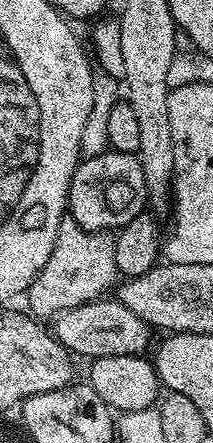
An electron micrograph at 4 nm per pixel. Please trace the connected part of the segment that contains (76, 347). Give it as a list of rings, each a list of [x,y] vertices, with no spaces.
[[[117,298],[93,300],[91,304],[78,306],[53,317],[52,335],[75,357],[90,356],[91,361],[113,356],[140,356],[151,347],[152,329],[145,324],[128,306],[124,306]]]

